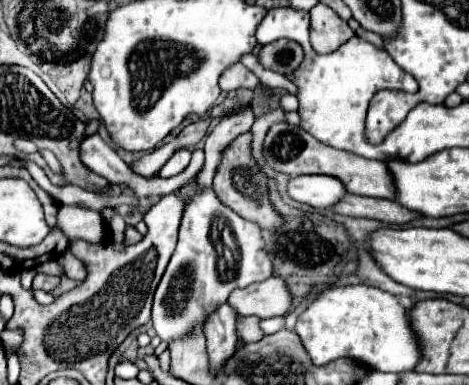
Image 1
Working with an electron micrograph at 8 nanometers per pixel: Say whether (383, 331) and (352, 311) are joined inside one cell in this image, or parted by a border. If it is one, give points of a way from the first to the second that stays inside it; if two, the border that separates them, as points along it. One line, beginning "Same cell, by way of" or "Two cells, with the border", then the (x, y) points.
Same cell, by way of (375, 310)

